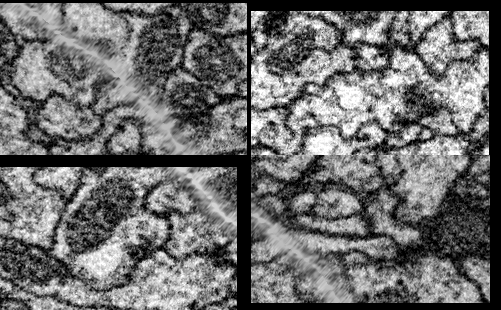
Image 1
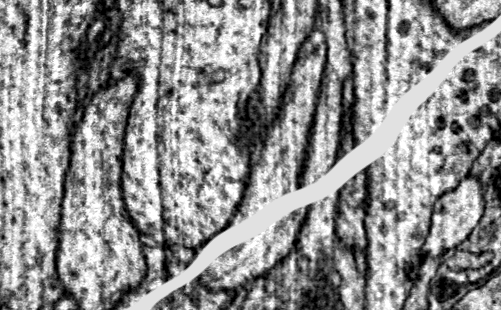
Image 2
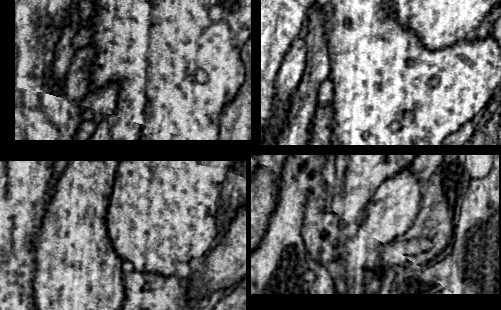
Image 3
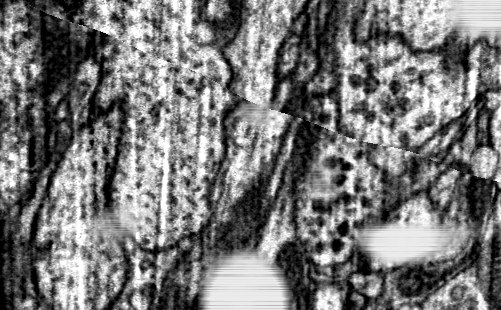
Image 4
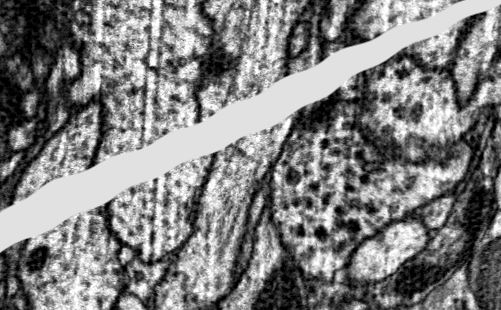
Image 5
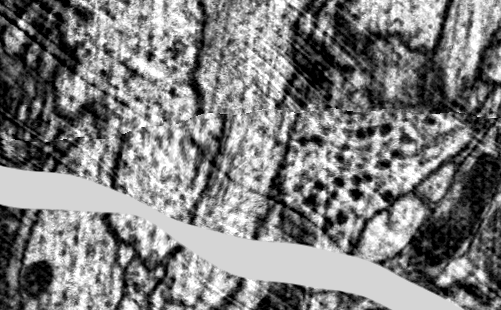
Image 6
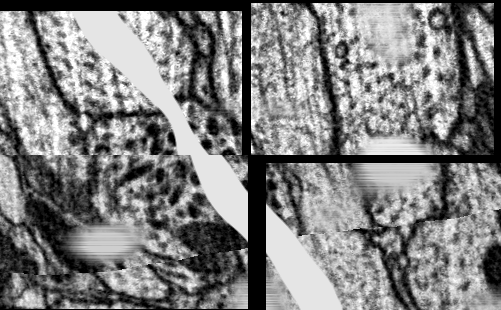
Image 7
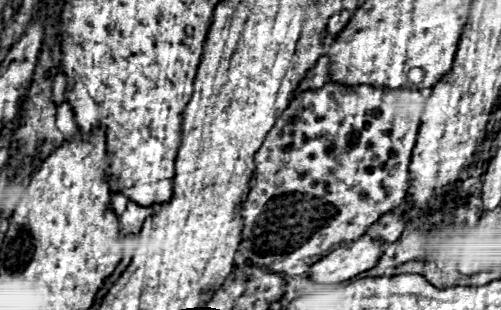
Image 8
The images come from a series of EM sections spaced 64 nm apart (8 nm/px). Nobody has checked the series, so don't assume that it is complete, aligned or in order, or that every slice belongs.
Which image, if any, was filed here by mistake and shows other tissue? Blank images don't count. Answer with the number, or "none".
1

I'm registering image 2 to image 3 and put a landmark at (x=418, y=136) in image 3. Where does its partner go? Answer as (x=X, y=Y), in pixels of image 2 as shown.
(x=457, y=138)

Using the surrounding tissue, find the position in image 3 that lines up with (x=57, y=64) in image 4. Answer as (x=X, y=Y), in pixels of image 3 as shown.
(x=47, y=54)

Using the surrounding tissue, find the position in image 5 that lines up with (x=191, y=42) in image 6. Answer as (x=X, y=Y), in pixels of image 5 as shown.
(x=190, y=54)

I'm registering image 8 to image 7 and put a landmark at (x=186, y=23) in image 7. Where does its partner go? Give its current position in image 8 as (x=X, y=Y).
(x=354, y=10)

